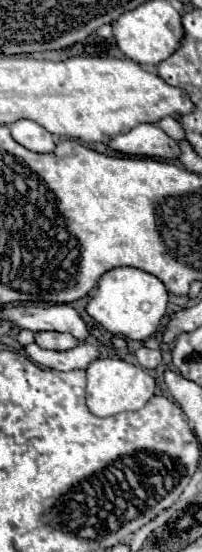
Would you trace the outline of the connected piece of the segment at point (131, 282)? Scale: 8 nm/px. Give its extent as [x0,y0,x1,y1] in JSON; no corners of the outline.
[87,267,169,343]

